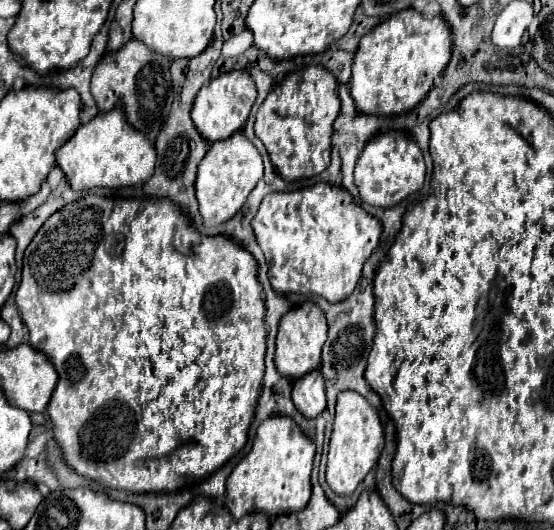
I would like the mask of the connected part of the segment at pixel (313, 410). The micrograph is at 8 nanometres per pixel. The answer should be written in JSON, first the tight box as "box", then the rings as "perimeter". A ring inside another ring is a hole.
{"box":[292,368,326,418],"perimeter":[[[318,368],[294,382],[292,400],[306,418],[316,418],[320,412],[324,412],[326,390],[324,390],[324,376]]]}

